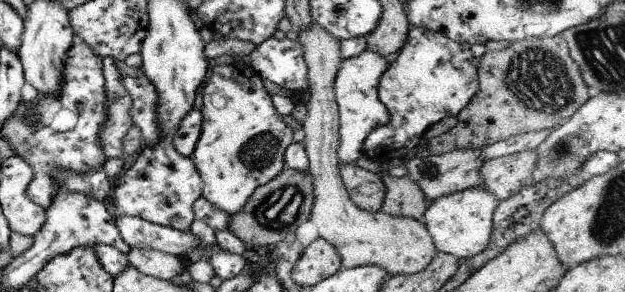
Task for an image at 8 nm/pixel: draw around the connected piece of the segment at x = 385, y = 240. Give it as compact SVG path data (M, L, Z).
M315 21L300 30L297 41L303 48L310 84L310 99L305 104L308 111L302 129L310 174L314 181L311 222L317 226L319 236L337 249L342 268L375 265L385 269L389 276L410 275L425 270L439 251L423 222L413 217L396 217L381 210L372 213L359 208L351 200L340 175L340 112L334 93L334 80L343 60L341 41Z

